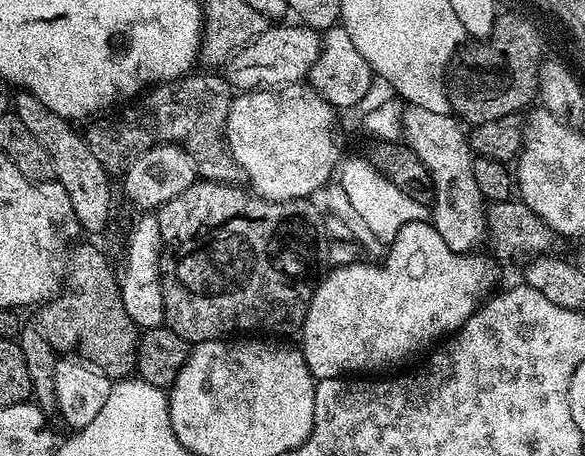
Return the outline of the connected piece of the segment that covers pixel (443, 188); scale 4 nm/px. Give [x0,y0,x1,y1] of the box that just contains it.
[402,105,486,253]

